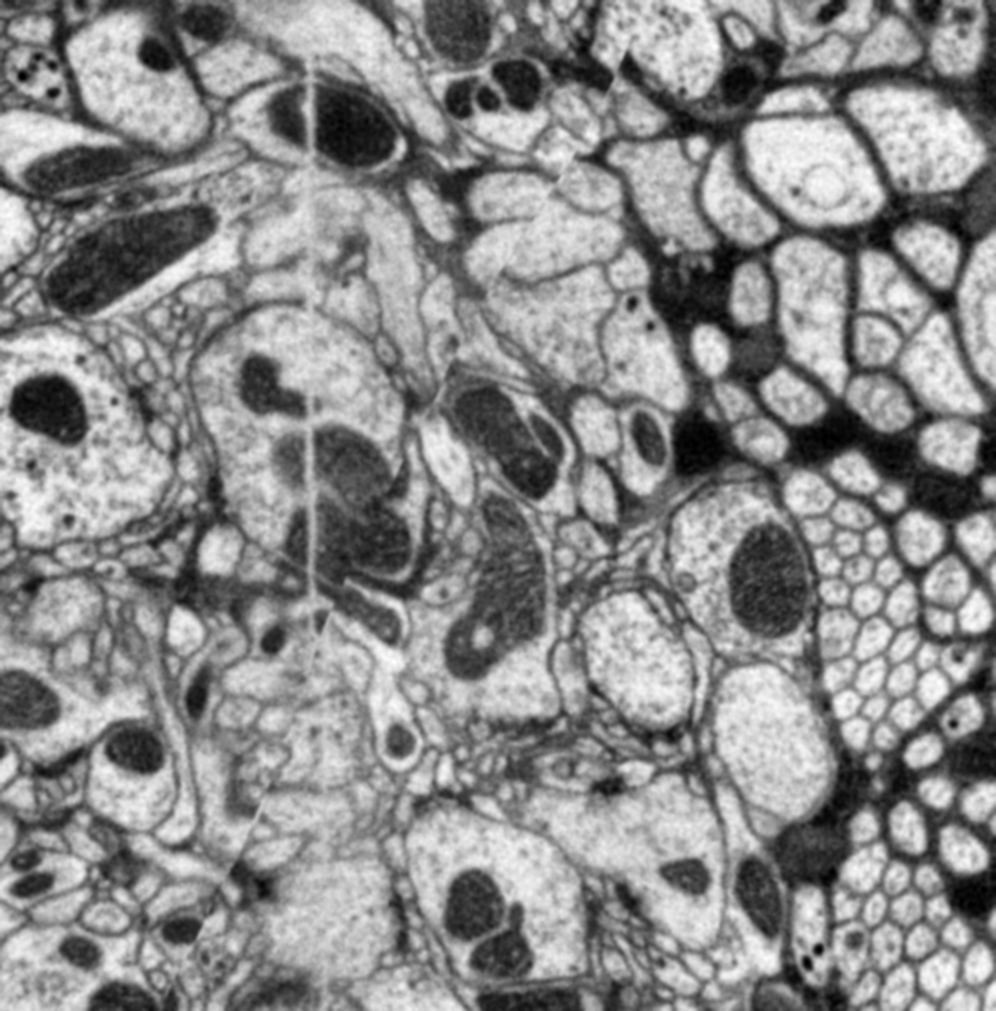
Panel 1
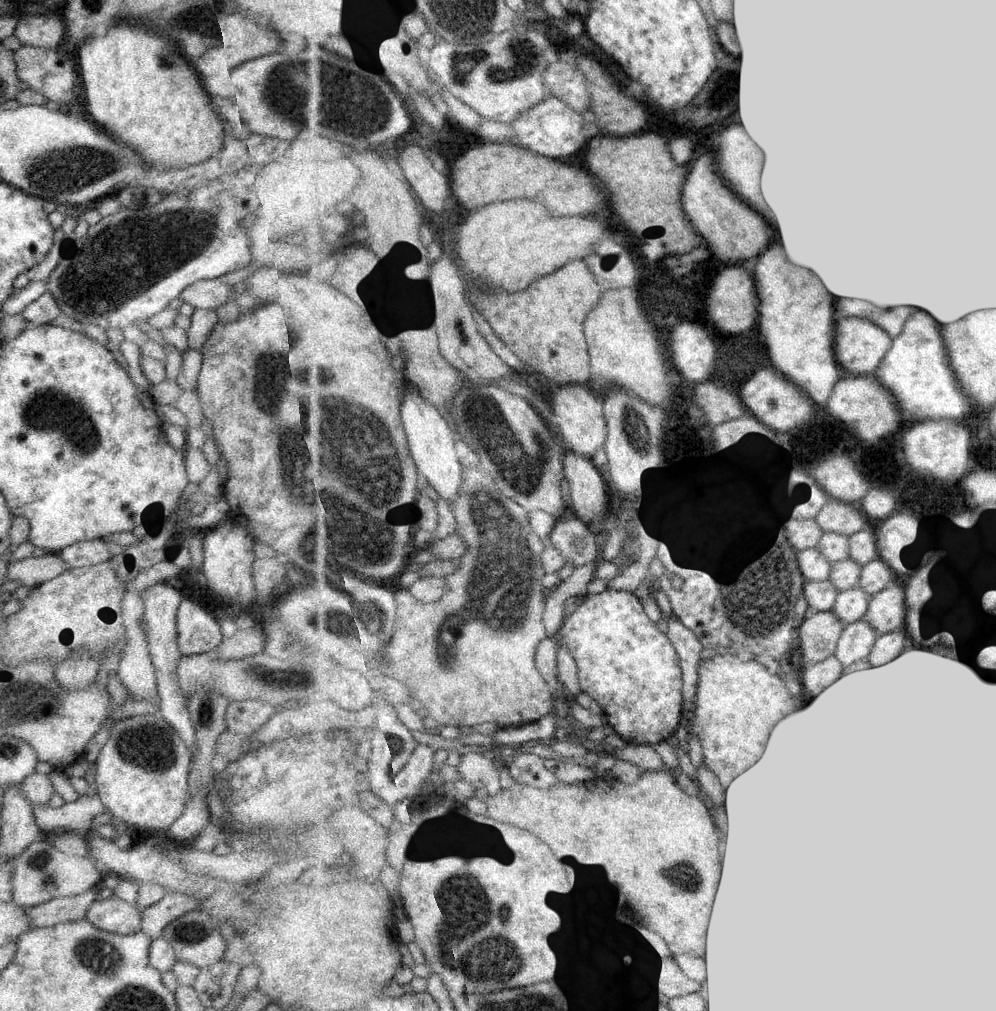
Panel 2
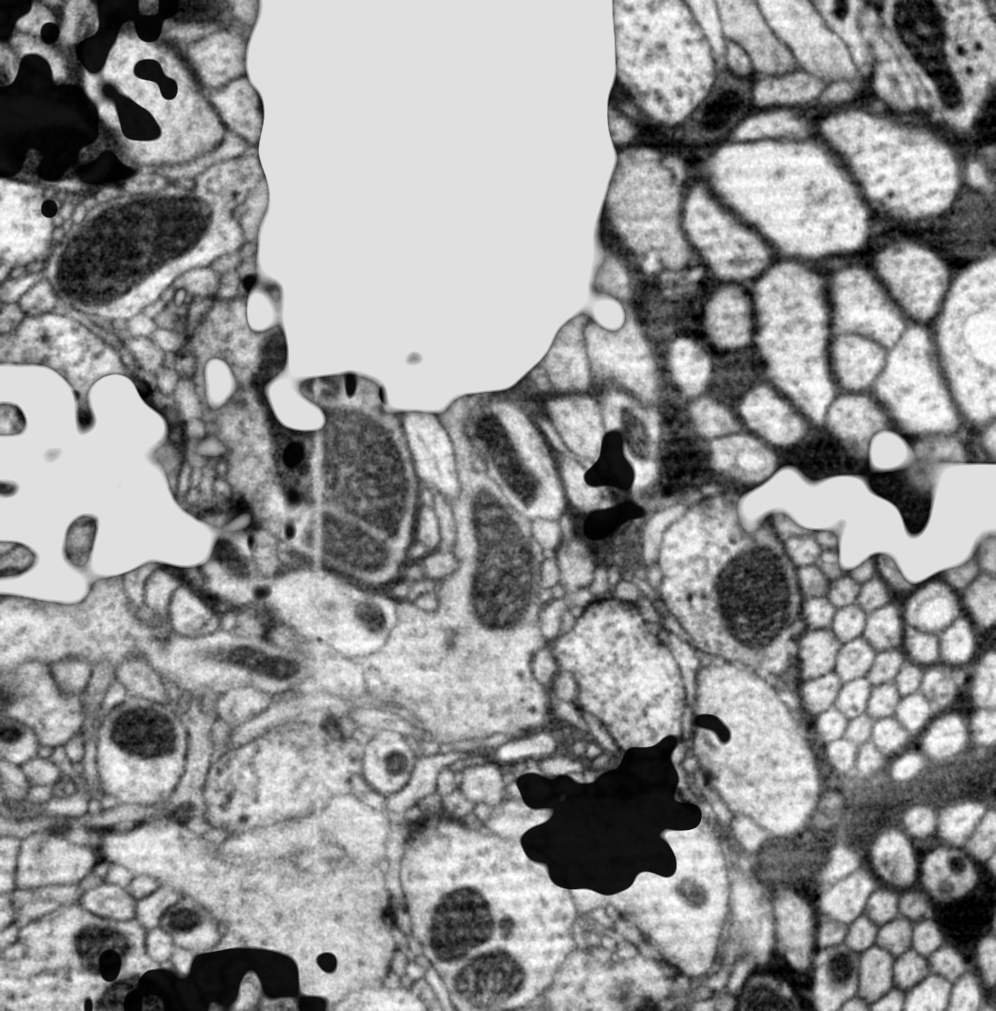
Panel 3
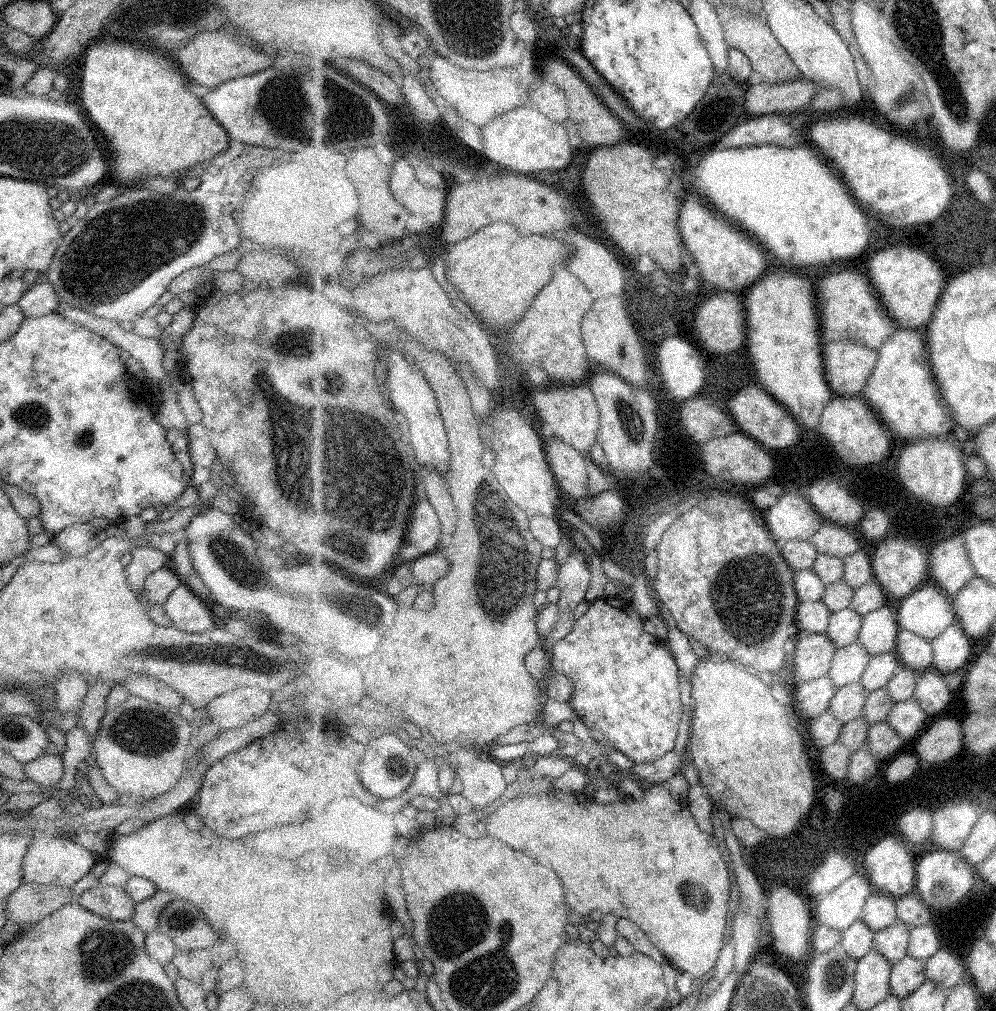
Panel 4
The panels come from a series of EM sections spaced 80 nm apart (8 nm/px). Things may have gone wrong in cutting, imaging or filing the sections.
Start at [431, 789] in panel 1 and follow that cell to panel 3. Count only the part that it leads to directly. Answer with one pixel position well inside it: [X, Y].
[424, 783]

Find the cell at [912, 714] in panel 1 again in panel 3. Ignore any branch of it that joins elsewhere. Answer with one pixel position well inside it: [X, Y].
[889, 736]

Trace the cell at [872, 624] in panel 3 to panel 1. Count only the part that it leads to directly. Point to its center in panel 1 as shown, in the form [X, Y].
[904, 608]

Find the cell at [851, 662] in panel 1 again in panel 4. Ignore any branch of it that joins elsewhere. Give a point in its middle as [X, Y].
[814, 699]

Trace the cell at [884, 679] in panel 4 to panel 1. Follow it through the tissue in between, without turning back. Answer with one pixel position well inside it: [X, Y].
[908, 641]

